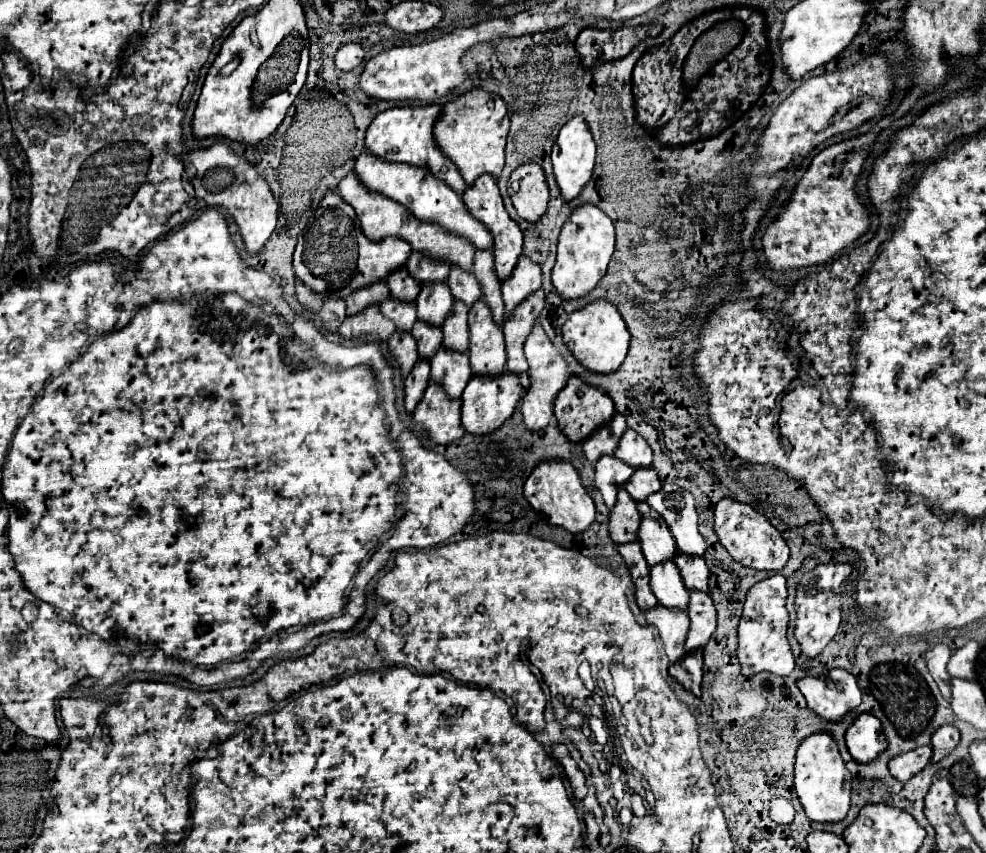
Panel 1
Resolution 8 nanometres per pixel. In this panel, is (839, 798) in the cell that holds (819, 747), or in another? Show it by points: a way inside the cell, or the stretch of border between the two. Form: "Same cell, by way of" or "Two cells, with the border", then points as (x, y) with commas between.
Same cell, by way of (826, 776)

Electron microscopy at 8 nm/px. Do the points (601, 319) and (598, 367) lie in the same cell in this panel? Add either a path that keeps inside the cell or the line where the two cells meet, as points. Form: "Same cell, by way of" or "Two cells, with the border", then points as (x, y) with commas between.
Same cell, by way of (599, 340)

